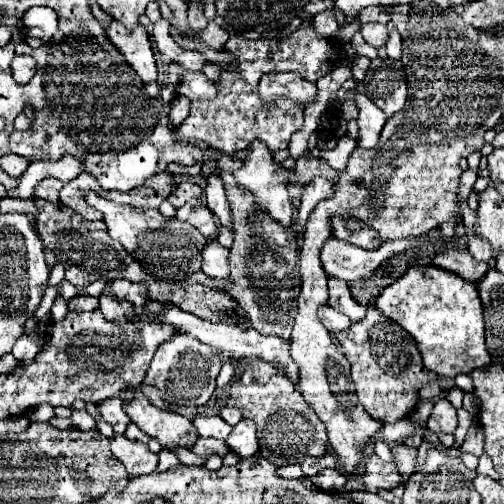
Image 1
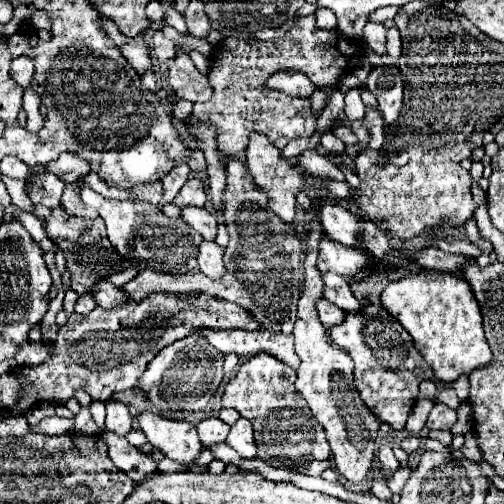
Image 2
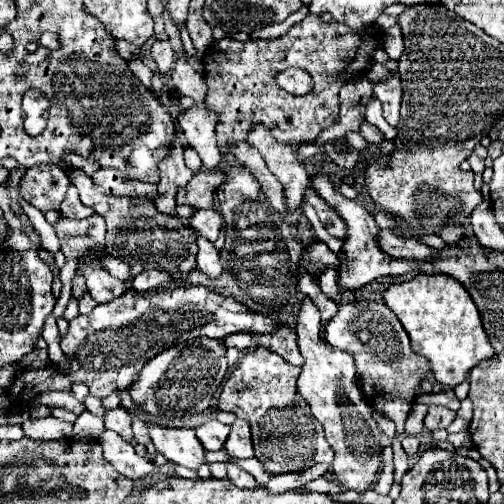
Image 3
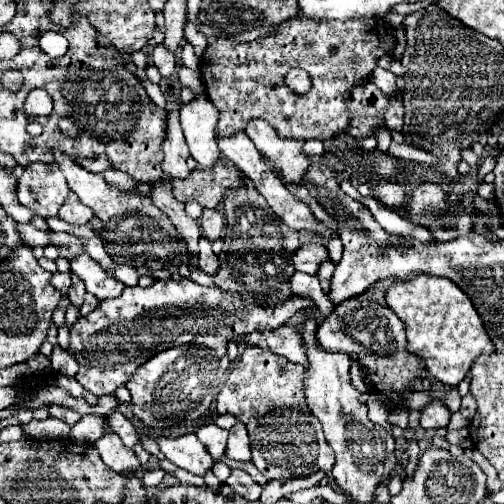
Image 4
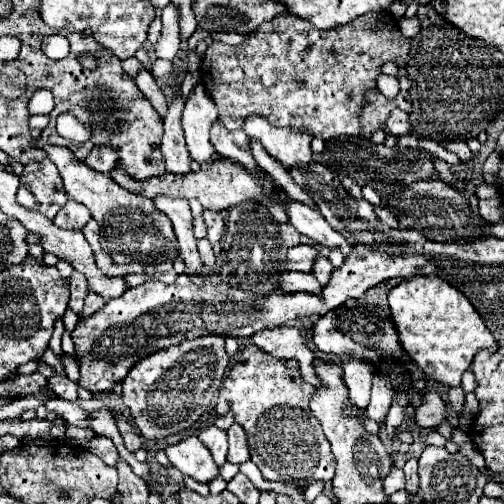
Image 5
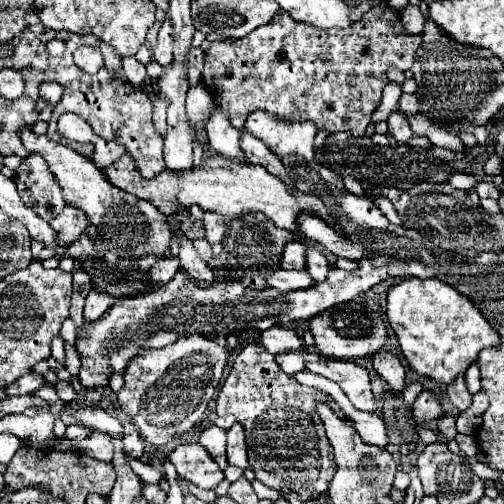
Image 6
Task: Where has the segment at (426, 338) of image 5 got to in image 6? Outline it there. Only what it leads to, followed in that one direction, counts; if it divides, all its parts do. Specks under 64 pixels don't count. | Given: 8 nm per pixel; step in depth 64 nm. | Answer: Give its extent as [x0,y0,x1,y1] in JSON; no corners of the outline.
[386,278,498,384]

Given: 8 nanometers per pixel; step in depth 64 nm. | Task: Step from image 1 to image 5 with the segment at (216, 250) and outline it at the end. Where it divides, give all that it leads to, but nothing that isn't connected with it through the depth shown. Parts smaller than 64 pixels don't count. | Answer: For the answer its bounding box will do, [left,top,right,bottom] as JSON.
[198,238,216,268]

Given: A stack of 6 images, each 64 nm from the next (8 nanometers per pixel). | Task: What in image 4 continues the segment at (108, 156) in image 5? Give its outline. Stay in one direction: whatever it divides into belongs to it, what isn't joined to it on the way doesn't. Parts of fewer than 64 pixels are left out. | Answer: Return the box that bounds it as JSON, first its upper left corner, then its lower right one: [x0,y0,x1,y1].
[76,156,112,172]

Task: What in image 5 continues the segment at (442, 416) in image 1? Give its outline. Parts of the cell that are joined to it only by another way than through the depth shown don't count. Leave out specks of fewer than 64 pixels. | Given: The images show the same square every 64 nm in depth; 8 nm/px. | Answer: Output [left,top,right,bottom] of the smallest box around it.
[414,392,446,428]

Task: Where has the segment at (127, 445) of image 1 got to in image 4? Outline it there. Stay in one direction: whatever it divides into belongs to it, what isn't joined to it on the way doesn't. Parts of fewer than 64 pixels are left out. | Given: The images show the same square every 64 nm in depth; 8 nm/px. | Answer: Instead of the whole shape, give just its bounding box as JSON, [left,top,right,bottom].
[92,434,140,472]

